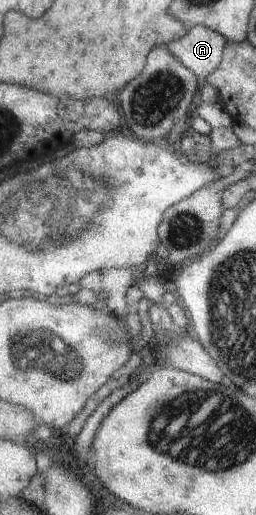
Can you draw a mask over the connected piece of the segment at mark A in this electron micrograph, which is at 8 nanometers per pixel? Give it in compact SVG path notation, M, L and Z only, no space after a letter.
M193 27L183 39L173 41L169 47L185 67L205 79L222 64L227 44L227 39L216 31Z

